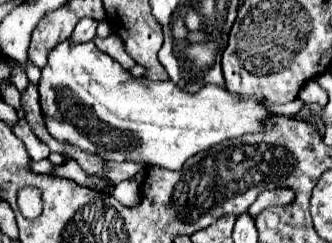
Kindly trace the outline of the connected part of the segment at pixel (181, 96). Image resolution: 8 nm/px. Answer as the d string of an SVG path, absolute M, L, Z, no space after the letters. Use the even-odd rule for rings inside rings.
M65 40L57 44L49 54L47 66L41 70L39 96L45 126L53 138L65 140L65 144L73 144L83 152L105 156L105 160L133 160L145 166L157 164L167 170L179 170L187 158L203 152L205 148L211 148L213 144L221 144L221 140L233 140L249 132L259 132L265 128L267 120L277 116L265 108L265 100L255 96L233 96L233 92L227 92L225 86L205 84L199 92L189 94L177 88L177 84L171 80L153 82L145 78L133 78L129 70L99 52L95 42L75 44L71 40ZM117 136L129 136L137 140L135 146L121 144L121 158L117 156Z

